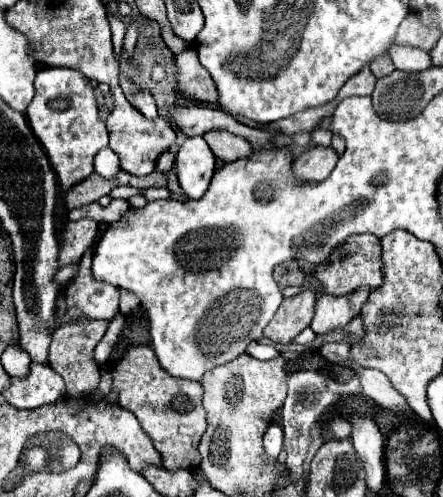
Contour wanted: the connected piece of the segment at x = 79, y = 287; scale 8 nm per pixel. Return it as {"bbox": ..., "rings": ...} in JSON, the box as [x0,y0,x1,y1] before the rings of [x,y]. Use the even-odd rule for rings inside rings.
{"bbox":[57,248,119,326],"rings":[[[91,248],[79,262],[75,278],[61,288],[57,304],[57,326],[75,318],[105,318],[111,320],[119,310],[119,288],[97,282],[91,276]]]}

